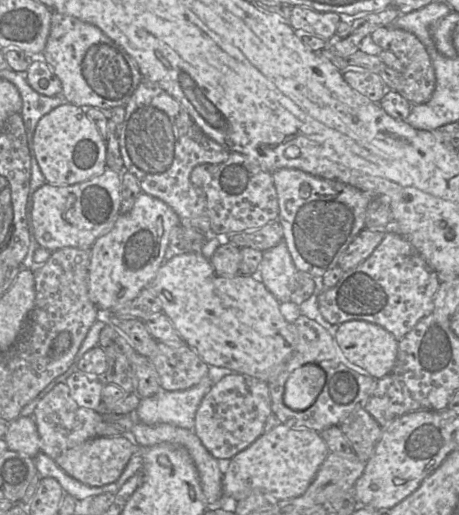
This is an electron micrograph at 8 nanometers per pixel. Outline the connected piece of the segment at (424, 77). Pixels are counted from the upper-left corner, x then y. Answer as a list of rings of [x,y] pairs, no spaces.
[[[394,25],[380,27],[371,33],[371,38],[383,51],[392,52],[403,65],[401,84],[396,91],[412,105],[428,102],[436,87],[435,70],[422,42],[412,33]]]

